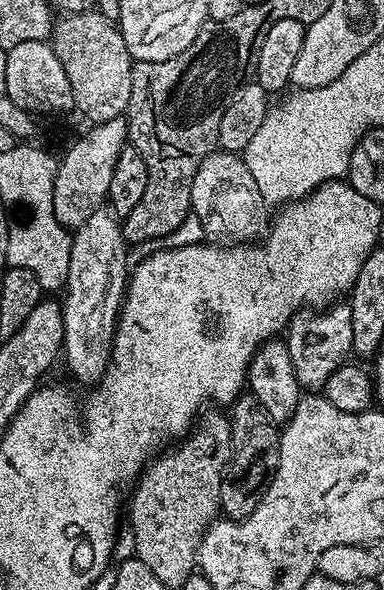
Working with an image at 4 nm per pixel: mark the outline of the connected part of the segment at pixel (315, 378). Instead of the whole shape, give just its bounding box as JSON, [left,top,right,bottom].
[287,301,351,392]

